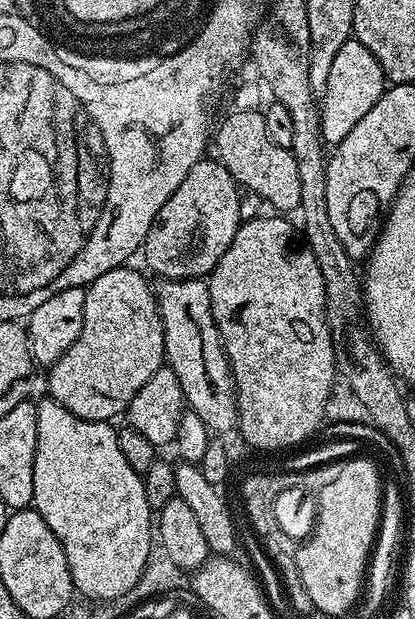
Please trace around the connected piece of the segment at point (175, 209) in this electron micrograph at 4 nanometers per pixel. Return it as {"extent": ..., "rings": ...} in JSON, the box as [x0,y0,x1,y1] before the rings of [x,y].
{"extent":[144,161,243,279],"rings":[[[203,161],[190,170],[188,177],[180,181],[180,189],[164,201],[164,209],[156,217],[152,229],[148,229],[148,237],[144,244],[146,263],[162,279],[200,279],[209,276],[214,266],[224,257],[224,249],[232,245],[232,237],[236,237],[239,223],[243,222],[242,203],[238,200],[240,188],[228,173],[223,163]]]}

